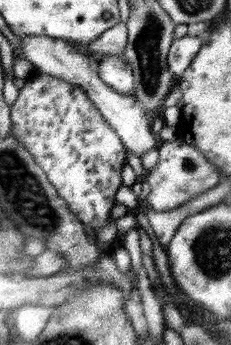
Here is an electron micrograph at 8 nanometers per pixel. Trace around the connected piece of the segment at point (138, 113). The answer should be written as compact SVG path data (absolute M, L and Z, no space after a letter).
M28 34L17 37L21 40L22 56L34 64L37 72L79 86L88 94L89 100L111 125L128 152L133 152L141 158L146 152L159 145L160 140L151 132L153 118L139 105L133 94L117 92L101 80L96 73L93 58L80 55L73 49L72 44L61 39Z

